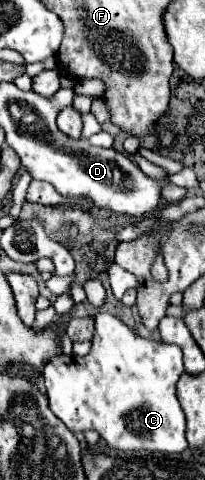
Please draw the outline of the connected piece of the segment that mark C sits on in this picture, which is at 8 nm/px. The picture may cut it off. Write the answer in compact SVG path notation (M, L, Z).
M98 311L94 315L94 339L92 349L86 357L58 355L50 359L42 371L46 381L46 395L52 413L72 431L96 431L110 449L120 451L160 451L160 453L182 453L188 449L184 429L186 419L176 397L176 383L184 373L182 351L178 345L146 339L136 335L128 325L110 313Z

